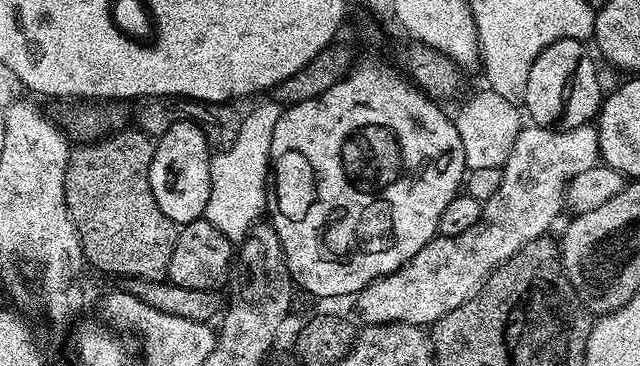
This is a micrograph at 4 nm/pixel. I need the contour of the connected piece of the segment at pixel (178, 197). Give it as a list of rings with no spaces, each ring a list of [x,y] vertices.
[[[178,122],[173,124],[173,128],[169,128],[163,134],[158,135],[153,160],[149,168],[149,184],[153,188],[153,200],[157,200],[157,208],[161,208],[161,212],[165,212],[165,216],[169,216],[169,220],[173,220],[178,227],[183,227],[191,221],[197,221],[204,217],[210,196],[212,155],[213,151],[205,140],[202,128],[193,122]]]

